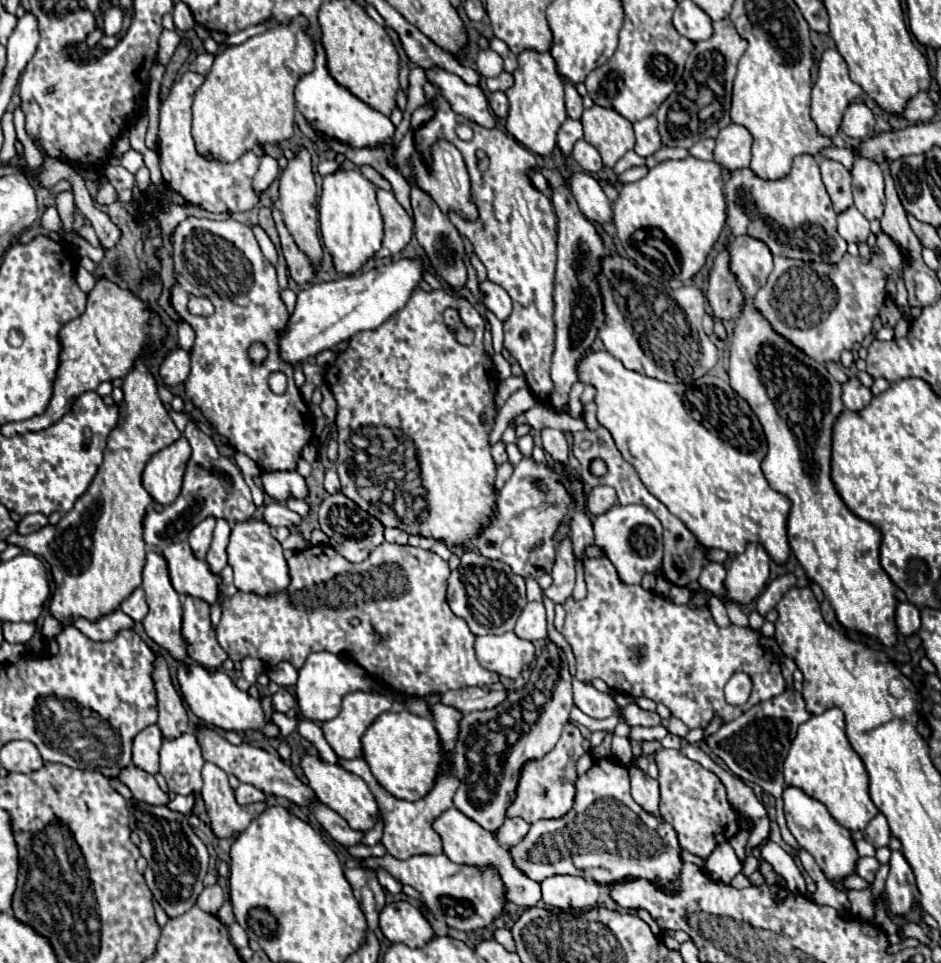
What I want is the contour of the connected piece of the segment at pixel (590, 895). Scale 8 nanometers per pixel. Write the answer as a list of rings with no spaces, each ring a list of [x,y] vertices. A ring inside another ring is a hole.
[[[553,875],[541,881],[543,901],[559,909],[585,909],[595,907],[601,895],[597,883],[589,883],[575,875]]]

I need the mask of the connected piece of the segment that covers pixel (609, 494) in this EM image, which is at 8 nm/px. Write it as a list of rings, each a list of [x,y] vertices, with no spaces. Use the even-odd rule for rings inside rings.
[[[605,485],[593,487],[591,493],[587,495],[587,509],[595,515],[599,515],[601,511],[607,511],[609,507],[613,507],[613,503],[617,503],[617,493]]]

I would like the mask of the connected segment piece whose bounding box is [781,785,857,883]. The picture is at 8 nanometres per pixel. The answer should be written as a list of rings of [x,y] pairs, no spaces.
[[[787,785],[783,789],[783,807],[785,807],[785,819],[787,819],[787,827],[793,833],[793,837],[799,841],[799,845],[809,851],[817,865],[821,867],[821,871],[825,873],[825,877],[829,881],[841,881],[843,877],[851,875],[855,871],[855,861],[857,861],[857,851],[853,847],[851,841],[851,833],[845,831],[845,827],[841,827],[827,811],[827,807],[823,803],[819,803],[817,799],[805,795],[801,789]]]

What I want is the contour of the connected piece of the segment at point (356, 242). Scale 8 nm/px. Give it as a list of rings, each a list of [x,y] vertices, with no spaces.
[[[337,169],[335,173],[325,175],[319,199],[319,227],[335,269],[349,275],[359,271],[361,265],[381,249],[383,239],[383,219],[375,197],[375,185],[351,169]]]

